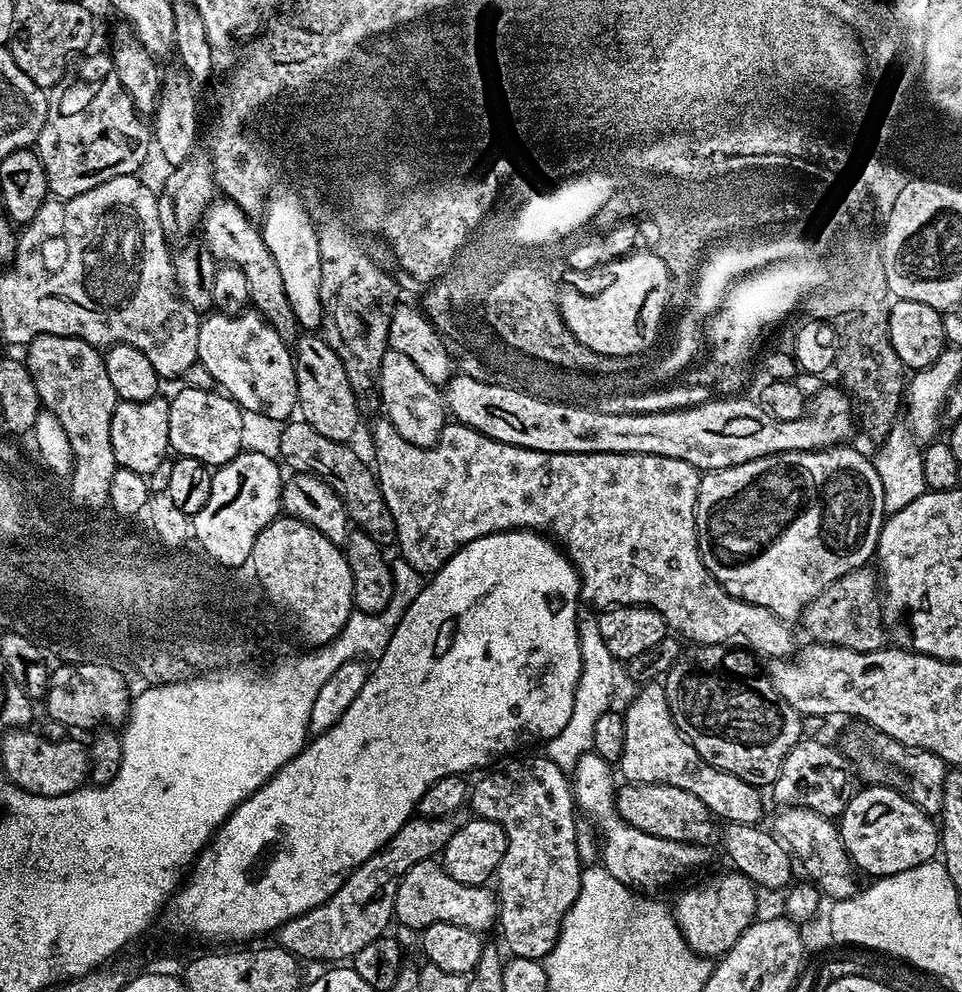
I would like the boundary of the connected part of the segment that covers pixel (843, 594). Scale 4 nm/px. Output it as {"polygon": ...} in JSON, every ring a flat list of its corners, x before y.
{"polygon":[[871,567,855,568,838,578,818,598,806,607,802,625,811,639,818,644,833,644,846,650,873,652,885,647,886,629,882,611,882,596,878,591,878,576]]}

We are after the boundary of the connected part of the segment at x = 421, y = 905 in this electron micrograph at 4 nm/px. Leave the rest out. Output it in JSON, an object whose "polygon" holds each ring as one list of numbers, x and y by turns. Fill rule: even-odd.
{"polygon":[[435,859,423,860,414,866,410,866,408,873,400,879,398,894,394,902,395,919,397,921,401,920,408,928,416,928,415,930,429,928,434,922,450,922,454,926,462,926,463,928,469,928,471,932,484,934,487,933,486,930,491,924,493,927,497,923,499,915,498,897,491,887,454,882,454,878,450,878,447,870]]}

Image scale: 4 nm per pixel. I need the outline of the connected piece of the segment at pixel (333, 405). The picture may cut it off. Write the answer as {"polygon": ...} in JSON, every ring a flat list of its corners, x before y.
{"polygon":[[320,334,301,335,294,344,298,412,307,424,318,430,318,434,331,440,348,442,360,424,360,412,356,409,358,393,346,378,339,351,329,341,328,345,322,337,316,335]]}

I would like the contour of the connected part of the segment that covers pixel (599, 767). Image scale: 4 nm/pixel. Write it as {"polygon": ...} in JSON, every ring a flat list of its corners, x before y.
{"polygon":[[593,751,584,754,572,769,573,799,579,811,586,812,600,828,600,860,608,873,630,886,652,890,684,877,709,860,710,850,707,845,658,838,626,823,616,810,617,785,614,778,613,767]]}

